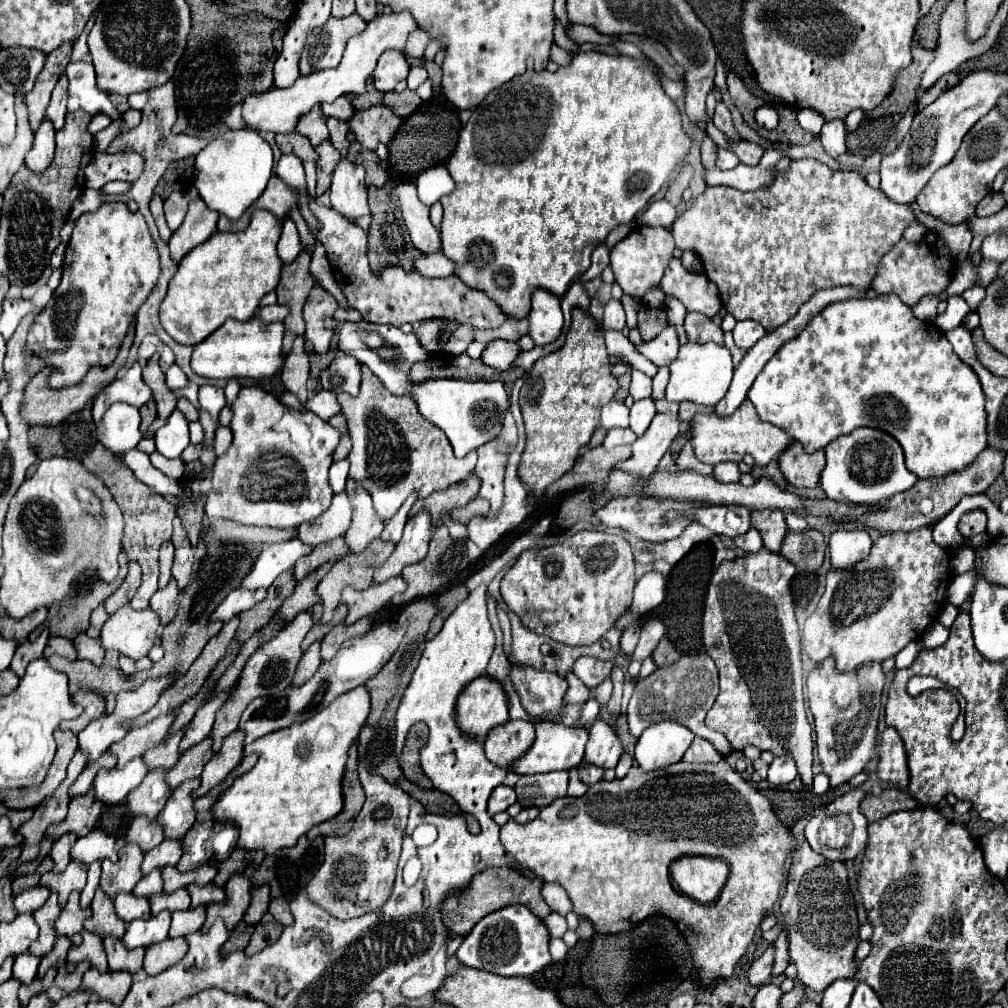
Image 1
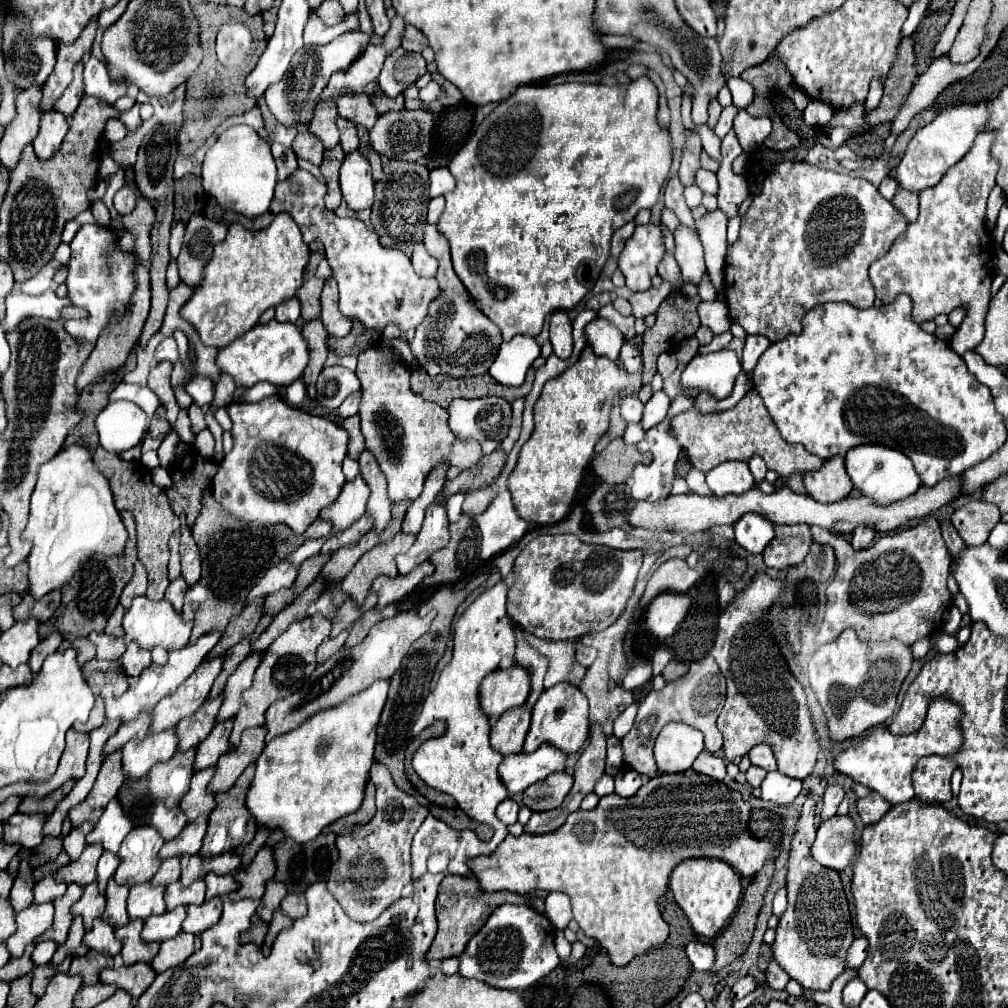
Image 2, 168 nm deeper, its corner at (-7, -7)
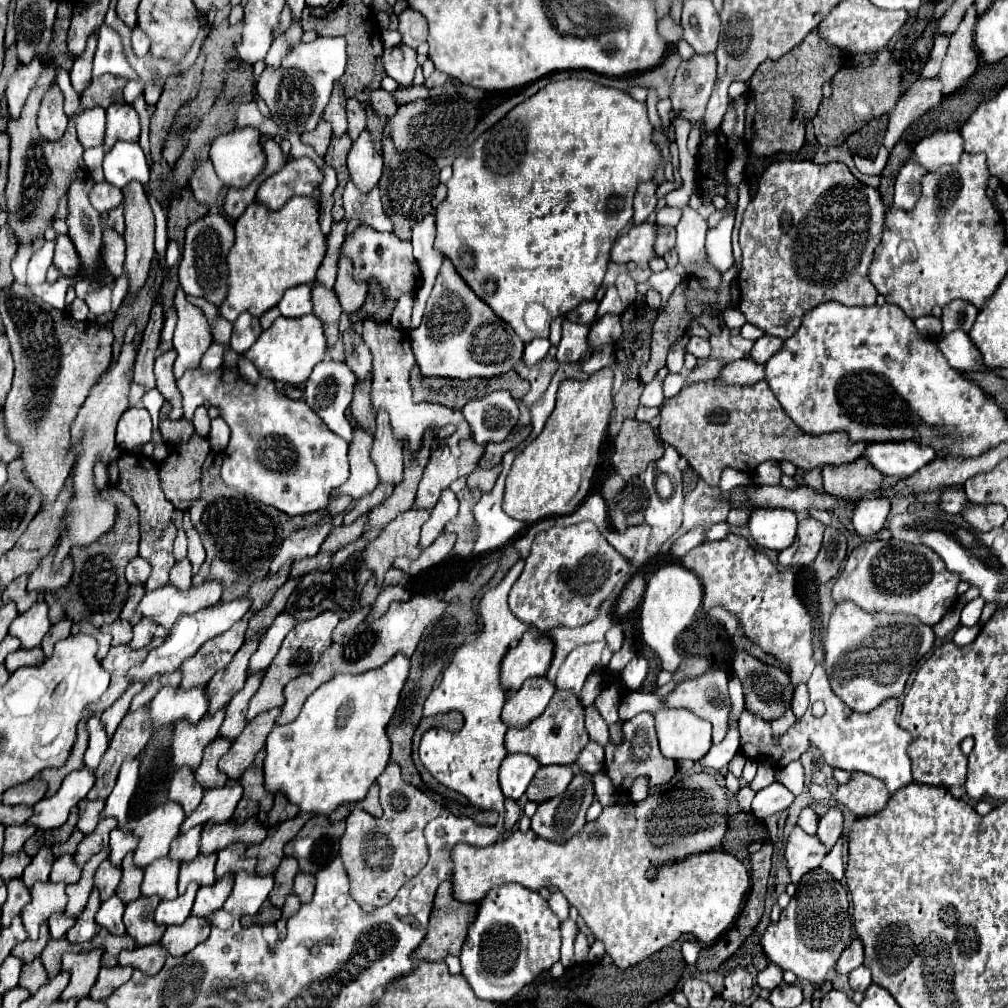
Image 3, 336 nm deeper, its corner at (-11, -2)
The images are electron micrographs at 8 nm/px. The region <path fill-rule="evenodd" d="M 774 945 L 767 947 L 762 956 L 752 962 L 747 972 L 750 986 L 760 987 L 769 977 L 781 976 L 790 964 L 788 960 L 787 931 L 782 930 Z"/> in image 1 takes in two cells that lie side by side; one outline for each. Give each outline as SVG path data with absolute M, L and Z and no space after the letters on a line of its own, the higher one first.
M783 929L778 937L779 938L777 938L777 941L774 943L774 965L771 972L773 977L781 976L787 969L787 965L790 964L788 960L787 931Z
M770 945L762 956L752 962L751 967L749 967L747 972L750 986L760 987L772 976L771 972L774 965L774 953L774 945Z

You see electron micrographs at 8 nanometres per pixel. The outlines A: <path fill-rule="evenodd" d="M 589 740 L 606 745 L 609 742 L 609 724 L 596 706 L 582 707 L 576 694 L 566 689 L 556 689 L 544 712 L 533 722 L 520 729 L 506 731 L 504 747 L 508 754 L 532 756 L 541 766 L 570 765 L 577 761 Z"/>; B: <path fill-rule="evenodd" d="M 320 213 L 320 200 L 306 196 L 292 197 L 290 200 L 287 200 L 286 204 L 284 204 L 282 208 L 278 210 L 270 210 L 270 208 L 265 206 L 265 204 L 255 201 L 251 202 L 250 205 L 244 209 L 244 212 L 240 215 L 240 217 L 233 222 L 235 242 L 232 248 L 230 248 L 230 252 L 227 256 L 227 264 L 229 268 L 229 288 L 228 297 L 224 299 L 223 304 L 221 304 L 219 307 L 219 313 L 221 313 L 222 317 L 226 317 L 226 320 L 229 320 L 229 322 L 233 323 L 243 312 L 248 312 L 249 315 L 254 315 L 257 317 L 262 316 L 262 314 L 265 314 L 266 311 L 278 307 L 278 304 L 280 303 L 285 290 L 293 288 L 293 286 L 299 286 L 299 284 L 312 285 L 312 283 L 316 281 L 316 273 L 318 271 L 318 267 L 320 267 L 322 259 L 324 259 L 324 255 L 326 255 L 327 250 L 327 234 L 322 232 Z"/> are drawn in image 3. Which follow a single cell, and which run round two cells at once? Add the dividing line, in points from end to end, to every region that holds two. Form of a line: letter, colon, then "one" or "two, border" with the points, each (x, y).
A: two, border (585, 707), (584, 727), (590, 739)
B: one

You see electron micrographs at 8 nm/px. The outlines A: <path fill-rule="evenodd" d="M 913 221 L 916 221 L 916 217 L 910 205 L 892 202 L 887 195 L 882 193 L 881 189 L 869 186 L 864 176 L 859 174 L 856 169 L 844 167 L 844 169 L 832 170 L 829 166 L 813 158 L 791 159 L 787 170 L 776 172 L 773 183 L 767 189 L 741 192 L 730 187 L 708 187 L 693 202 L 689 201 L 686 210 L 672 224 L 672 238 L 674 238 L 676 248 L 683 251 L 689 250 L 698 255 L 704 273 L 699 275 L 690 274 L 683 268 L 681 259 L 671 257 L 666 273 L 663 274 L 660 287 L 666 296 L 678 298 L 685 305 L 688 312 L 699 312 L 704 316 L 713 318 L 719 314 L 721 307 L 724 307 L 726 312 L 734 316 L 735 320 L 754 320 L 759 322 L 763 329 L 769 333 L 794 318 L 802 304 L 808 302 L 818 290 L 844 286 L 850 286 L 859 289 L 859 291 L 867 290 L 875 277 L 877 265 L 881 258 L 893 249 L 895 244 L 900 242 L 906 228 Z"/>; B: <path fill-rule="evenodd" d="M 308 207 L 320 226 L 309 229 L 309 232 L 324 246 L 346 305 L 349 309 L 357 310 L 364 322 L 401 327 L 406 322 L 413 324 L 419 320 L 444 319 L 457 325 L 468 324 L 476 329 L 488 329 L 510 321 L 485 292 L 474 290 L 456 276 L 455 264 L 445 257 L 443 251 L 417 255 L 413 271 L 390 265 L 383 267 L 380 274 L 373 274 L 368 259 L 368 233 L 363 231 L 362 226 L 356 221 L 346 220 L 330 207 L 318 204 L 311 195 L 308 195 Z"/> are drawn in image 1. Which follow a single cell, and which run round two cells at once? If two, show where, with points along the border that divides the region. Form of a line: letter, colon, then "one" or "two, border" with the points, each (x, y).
A: two, border (704, 273), (716, 286), (722, 306)
B: two, border (415, 269), (429, 277), (455, 275)

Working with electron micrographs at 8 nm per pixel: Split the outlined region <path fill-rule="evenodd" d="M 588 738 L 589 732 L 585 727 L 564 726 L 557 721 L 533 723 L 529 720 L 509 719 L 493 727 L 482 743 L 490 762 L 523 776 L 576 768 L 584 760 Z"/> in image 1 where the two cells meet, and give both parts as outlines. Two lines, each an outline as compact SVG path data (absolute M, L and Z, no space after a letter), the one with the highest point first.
M509 719L493 727L482 743L488 760L508 769L511 762L529 749L535 737L535 723Z
M539 721L539 723L535 723L535 730L536 737L533 744L519 758L511 762L509 771L520 774L520 776L553 771L570 771L584 760L586 743L589 738L589 732L585 727L564 726L557 721Z

